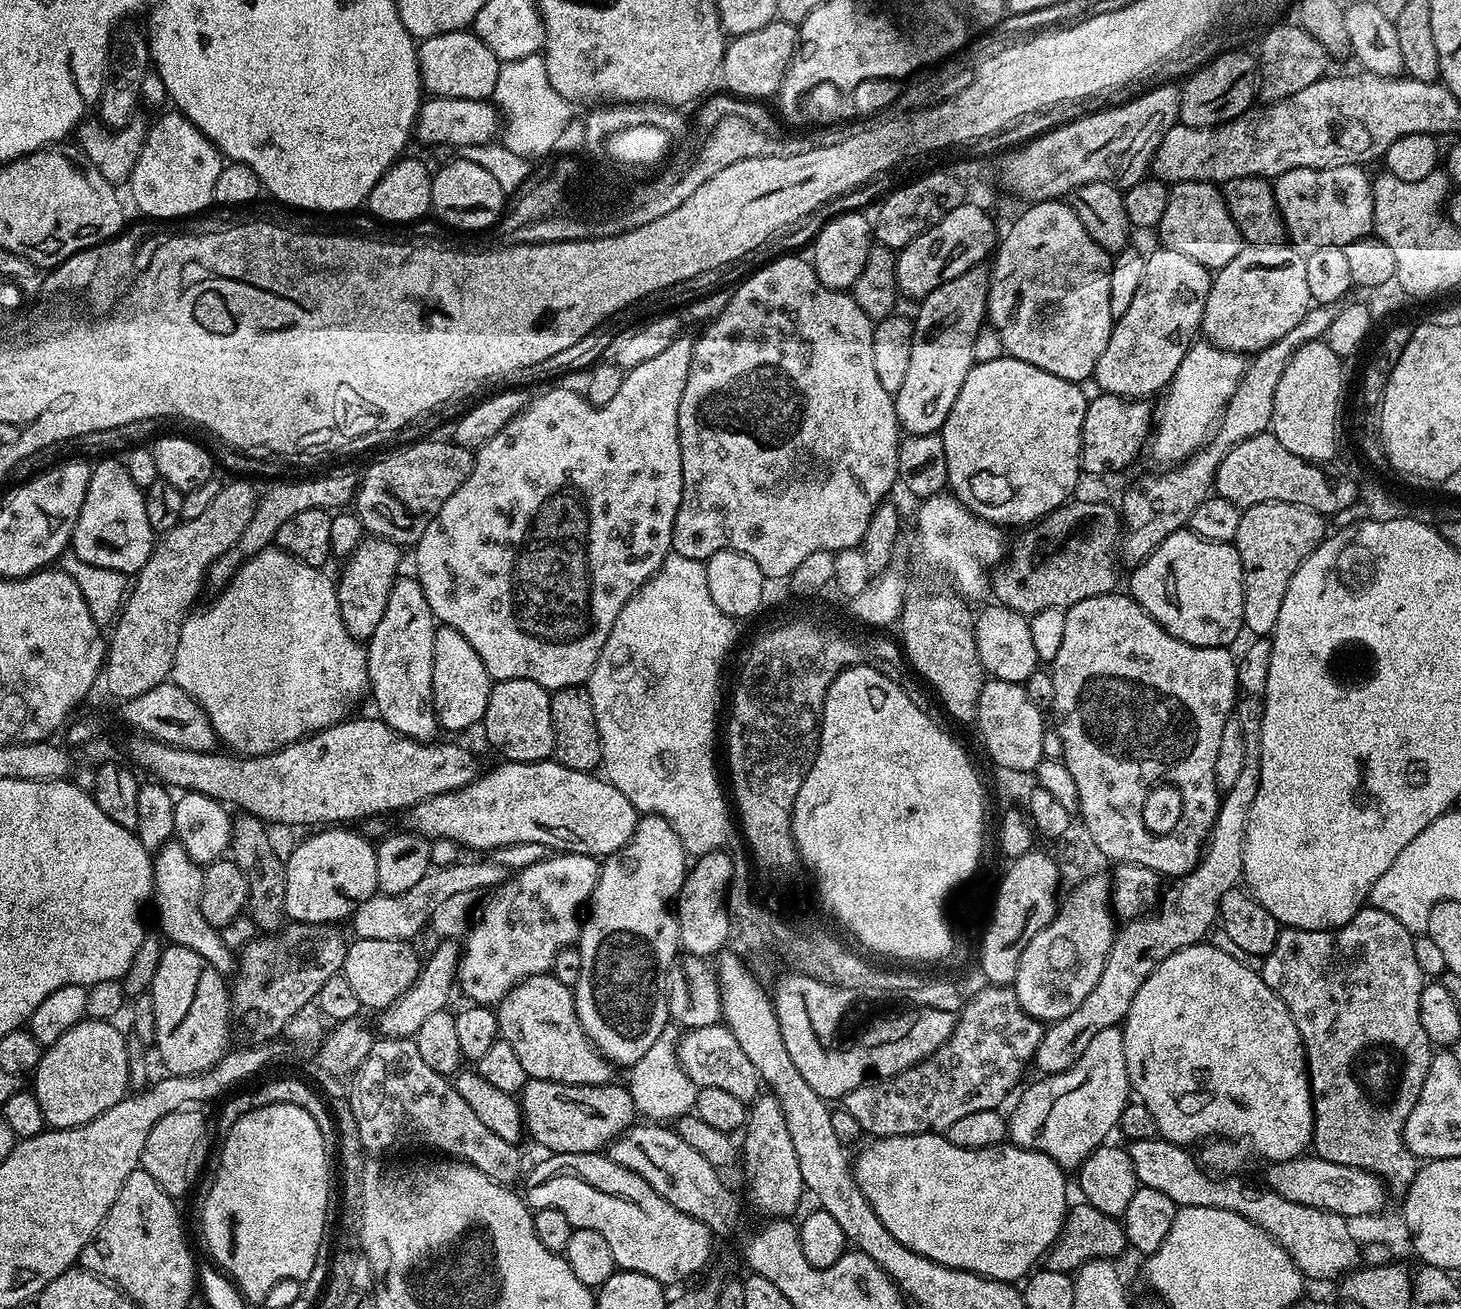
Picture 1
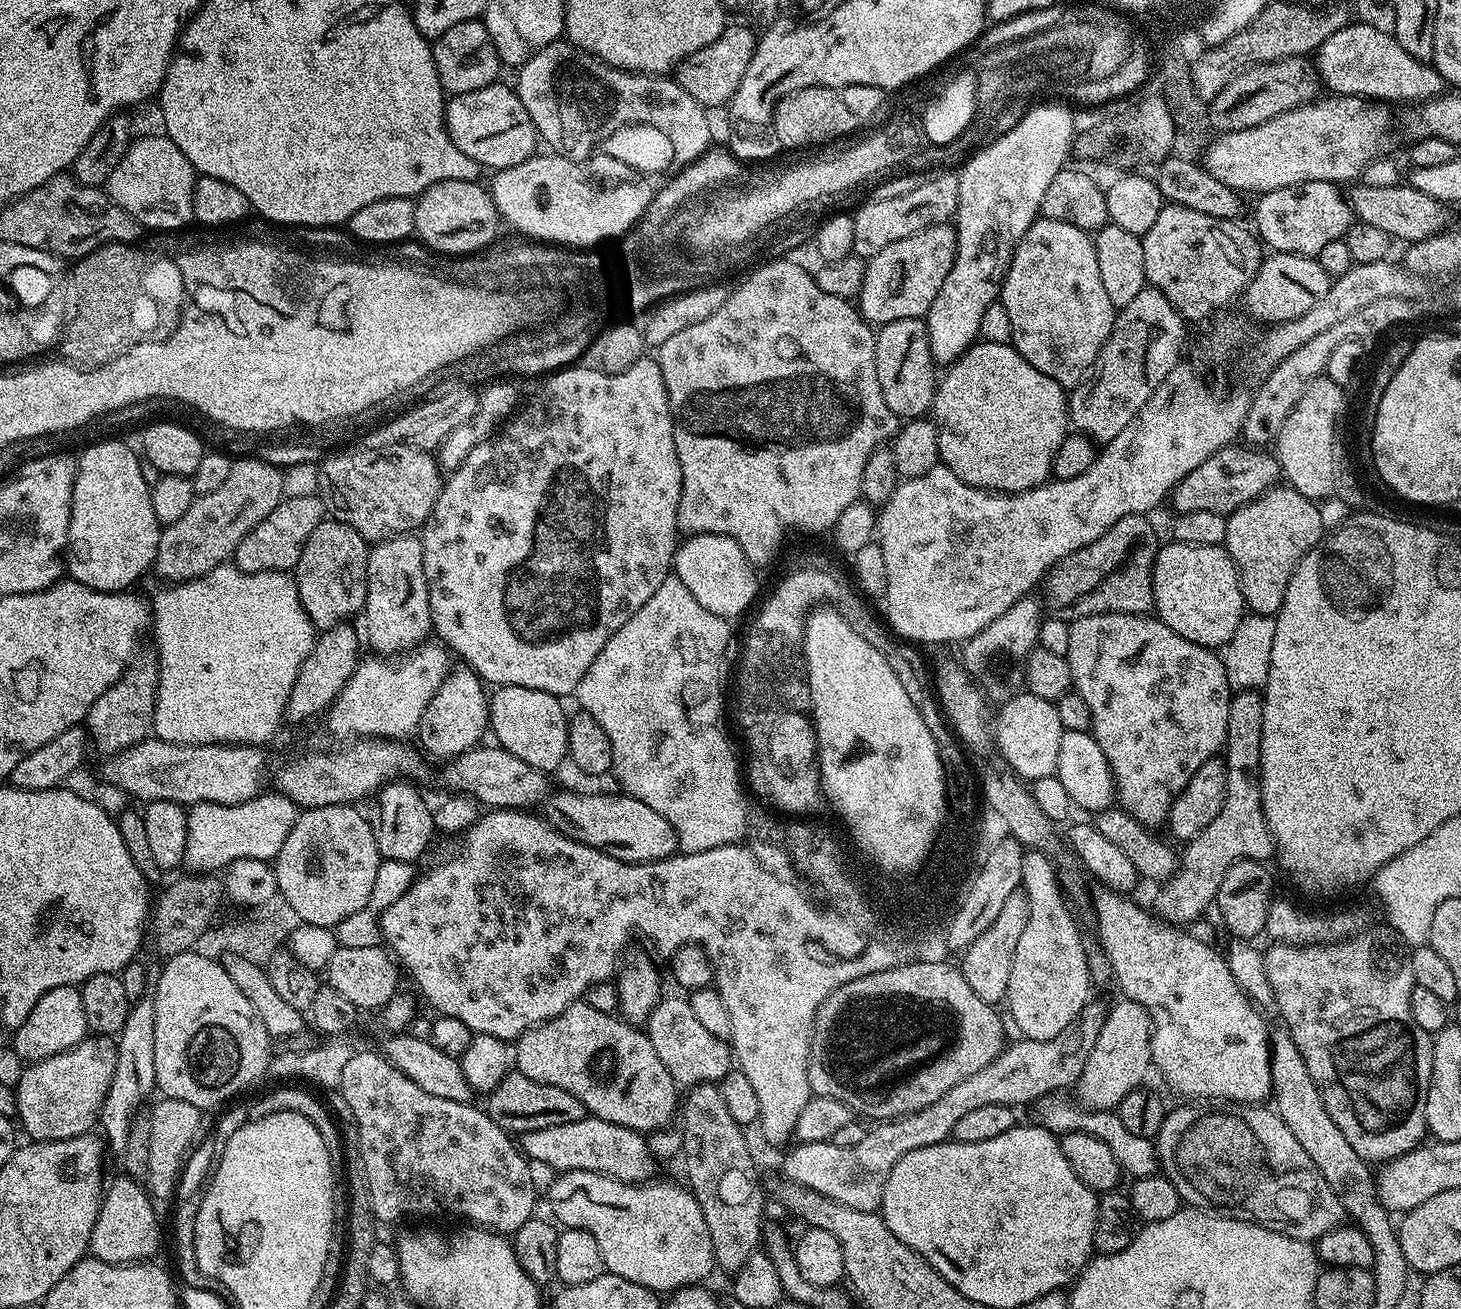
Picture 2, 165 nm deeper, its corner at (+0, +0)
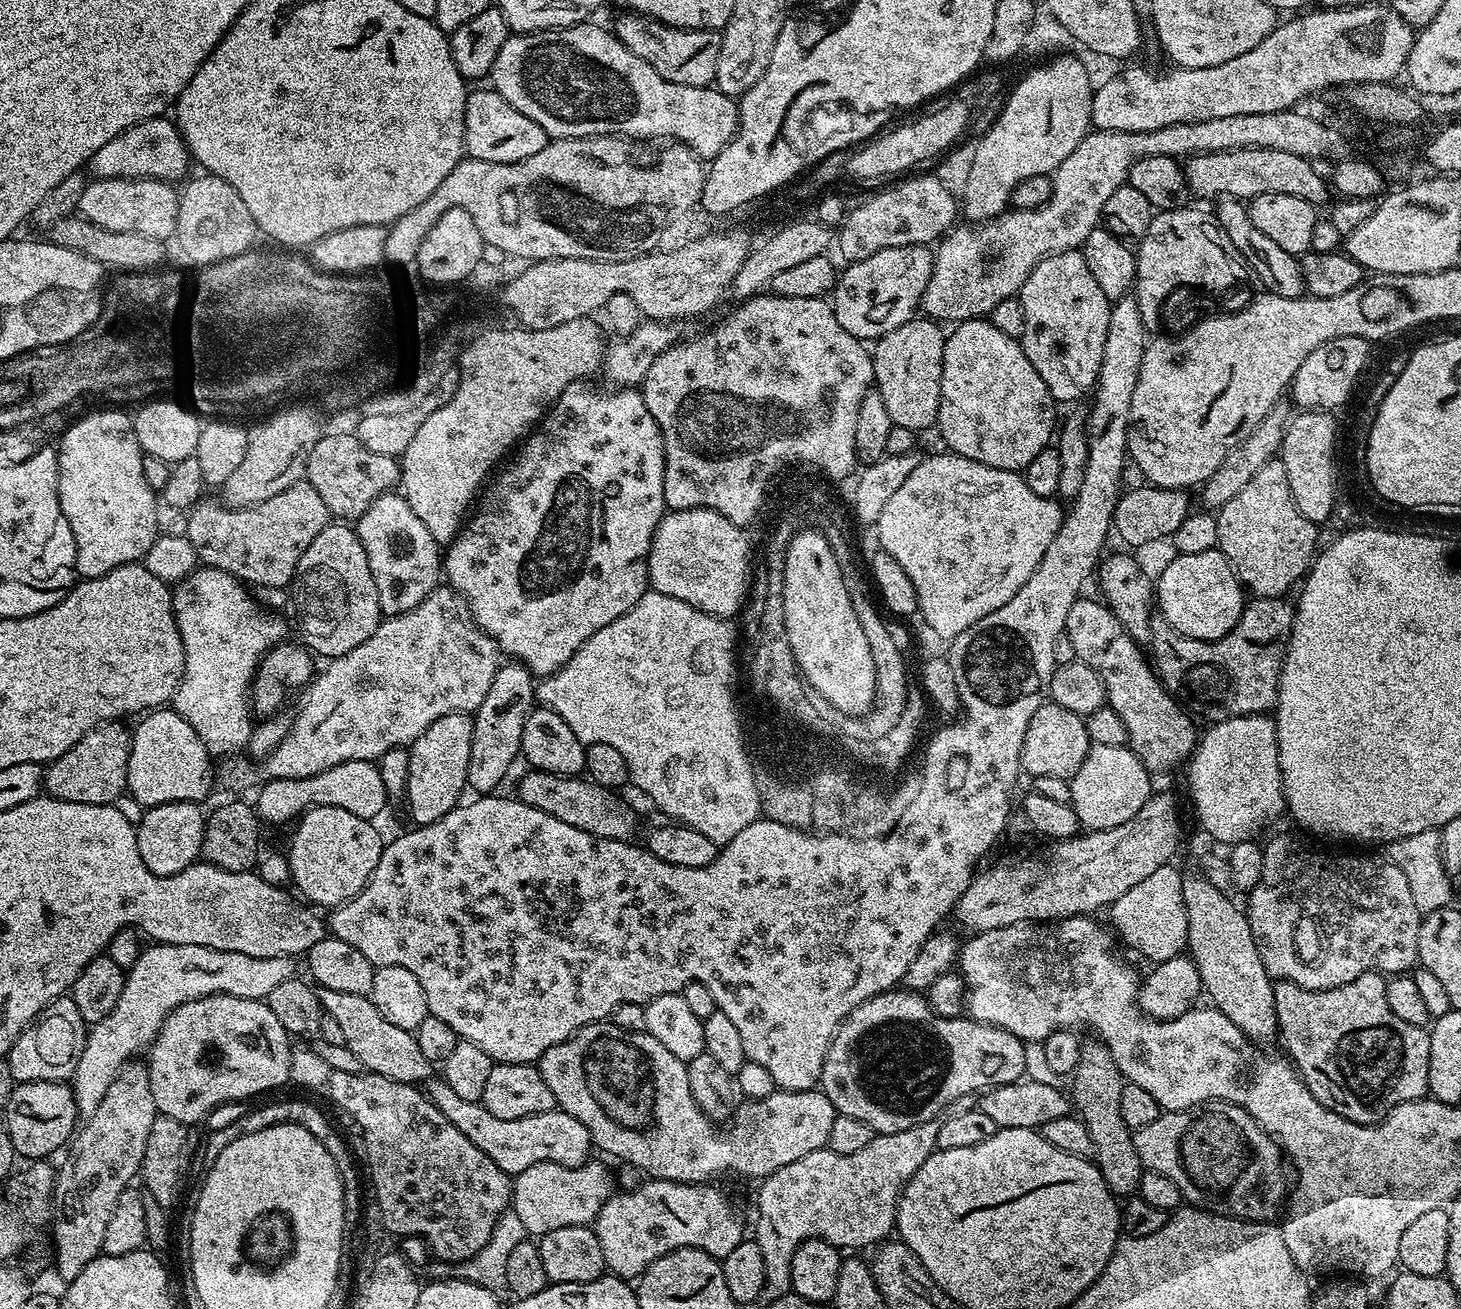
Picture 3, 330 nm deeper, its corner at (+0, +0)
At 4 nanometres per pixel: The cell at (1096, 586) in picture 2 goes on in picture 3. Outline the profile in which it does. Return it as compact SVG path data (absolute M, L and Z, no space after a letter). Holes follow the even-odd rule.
M1284 598L1253 599L1236 625L1217 640L1195 640L1178 634L1164 616L1153 615L1148 627L1151 659L1165 688L1193 717L1208 720L1204 722L1271 713L1276 706L1280 671L1292 633L1294 608L1286 601Z

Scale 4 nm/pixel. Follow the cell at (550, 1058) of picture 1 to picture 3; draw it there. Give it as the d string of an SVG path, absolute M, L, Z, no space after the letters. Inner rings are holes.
M611 1022L588 1024L579 1028L566 1042L550 1046L542 1054L538 1067L546 1086L554 1093L556 1108L570 1114L590 1130L590 1138L597 1149L609 1152L645 1172L654 1180L669 1180L683 1184L707 1184L723 1172L737 1172L759 1182L798 1158L825 1147L830 1129L838 1115L836 1108L822 1090L785 1092L778 1090L766 1098L745 1099L737 1107L730 1126L720 1127L709 1120L690 1092L688 1065L674 1058L658 1038L646 1032L627 1032Z

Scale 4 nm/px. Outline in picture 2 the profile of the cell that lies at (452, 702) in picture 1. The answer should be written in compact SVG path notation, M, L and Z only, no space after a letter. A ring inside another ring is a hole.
M453 667L449 671L442 686L438 686L434 698L430 698L430 706L426 706L418 729L421 744L419 747L421 749L424 747L432 756L441 756L441 761L444 762L477 747L483 741L480 739L483 738L484 732L486 736L489 731L488 701L490 696L486 691L486 685L471 668L459 667Z

